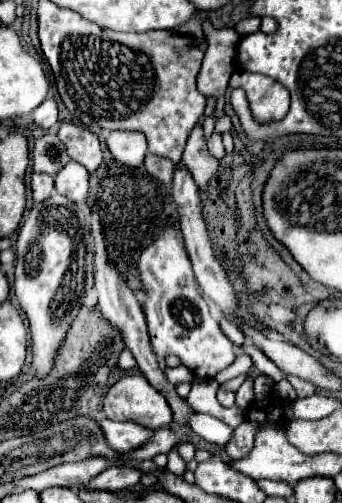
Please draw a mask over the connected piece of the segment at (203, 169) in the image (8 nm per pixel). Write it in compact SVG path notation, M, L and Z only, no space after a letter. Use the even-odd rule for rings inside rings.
M197 125L191 131L191 135L187 139L187 145L185 145L185 151L183 151L183 157L175 165L175 169L179 169L179 165L183 165L183 169L187 169L193 175L193 179L195 179L195 183L201 191L207 187L207 183L215 175L219 163L207 153L207 145L203 141L201 125Z

